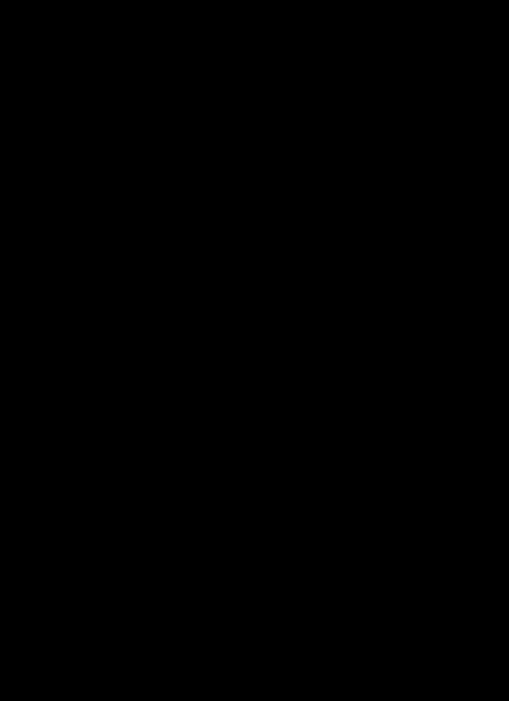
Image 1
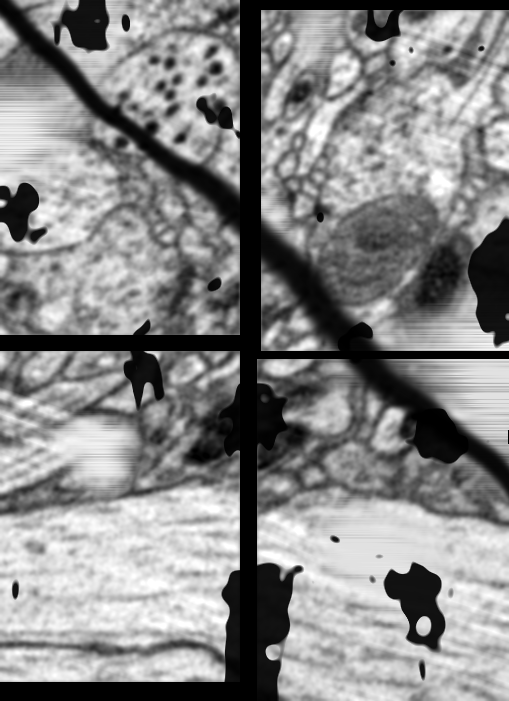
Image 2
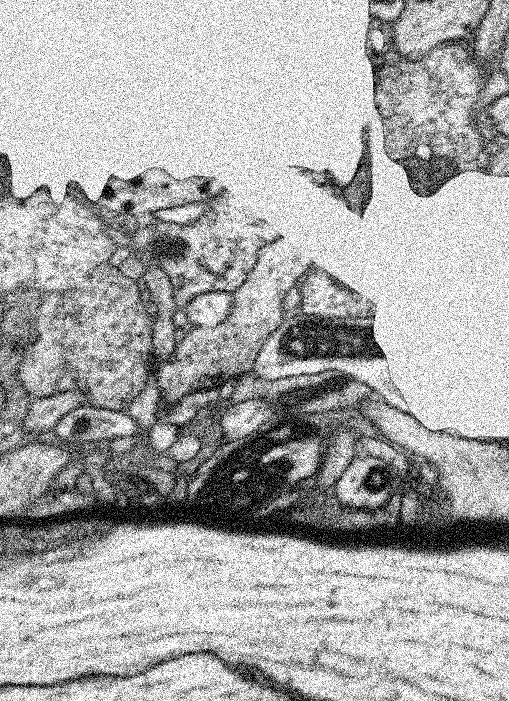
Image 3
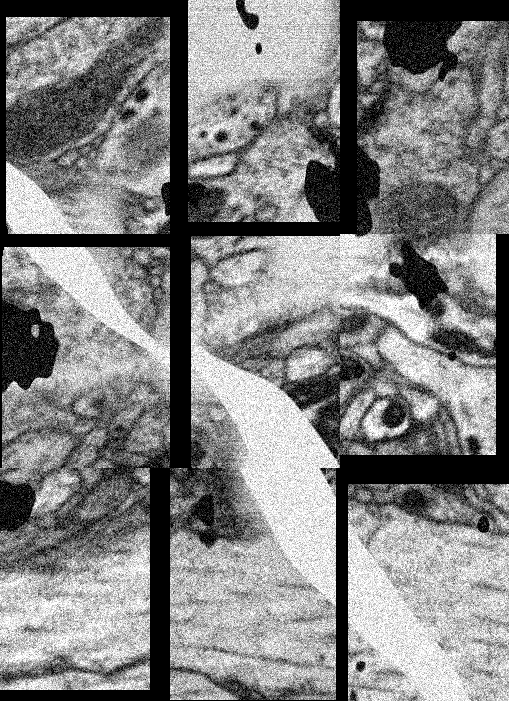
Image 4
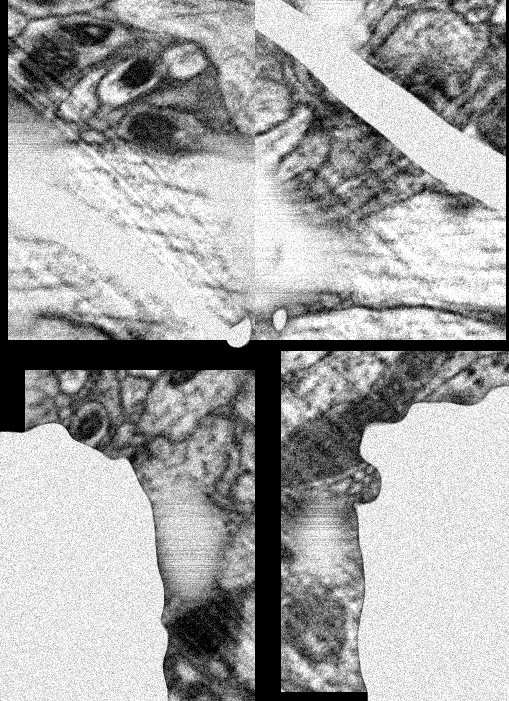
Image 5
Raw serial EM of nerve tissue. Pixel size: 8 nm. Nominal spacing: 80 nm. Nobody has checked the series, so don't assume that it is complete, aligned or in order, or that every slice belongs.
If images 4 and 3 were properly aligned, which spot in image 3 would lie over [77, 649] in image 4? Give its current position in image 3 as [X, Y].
[96, 649]

